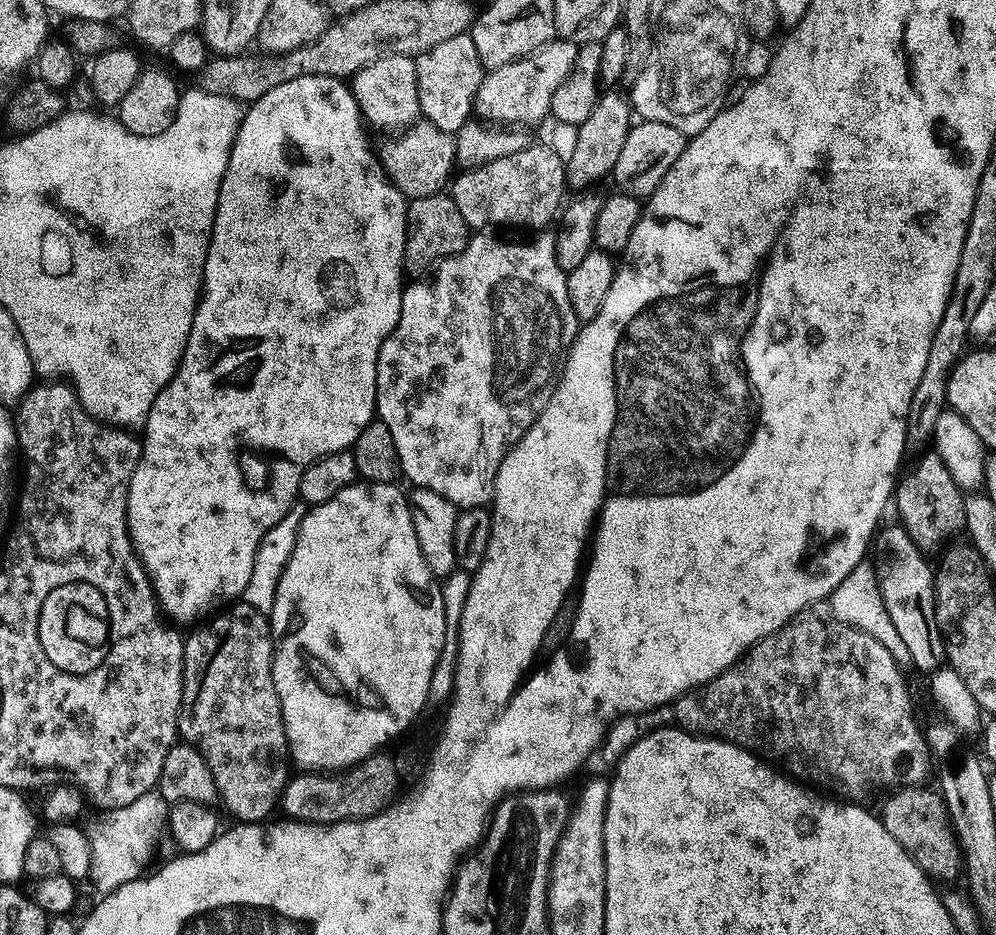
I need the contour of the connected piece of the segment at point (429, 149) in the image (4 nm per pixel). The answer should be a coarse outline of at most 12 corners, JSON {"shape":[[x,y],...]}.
{"shape":[[416,121],[378,155],[409,201],[453,179],[456,138]]}

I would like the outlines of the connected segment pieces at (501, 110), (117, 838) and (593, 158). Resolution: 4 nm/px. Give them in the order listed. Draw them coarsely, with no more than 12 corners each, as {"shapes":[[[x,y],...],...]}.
{"shapes":[[[553,38],[491,69],[475,111],[529,126],[549,115],[578,45]],[[159,791],[113,808],[91,837],[89,879],[139,879],[169,807]],[[601,91],[566,156],[566,180],[607,177],[634,123],[629,97]]]}

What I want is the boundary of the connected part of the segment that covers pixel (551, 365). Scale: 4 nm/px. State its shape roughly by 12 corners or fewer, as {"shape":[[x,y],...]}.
{"shape":[[555,235],[405,287],[376,416],[409,485],[491,505],[582,327]]}

